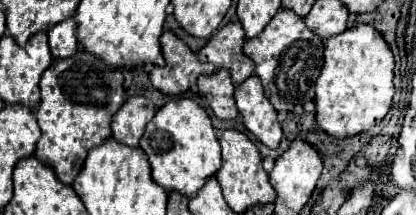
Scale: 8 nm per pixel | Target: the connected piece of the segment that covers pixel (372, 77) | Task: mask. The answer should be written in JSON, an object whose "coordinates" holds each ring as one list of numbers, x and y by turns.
{"coordinates":[[358,25,334,35,326,41,324,67,316,81,316,123,318,127,334,137,346,139,366,133,378,125,394,97,394,57,384,37,372,25]]}

